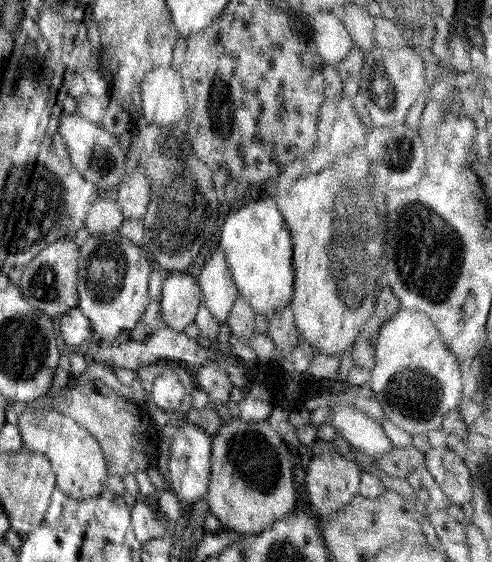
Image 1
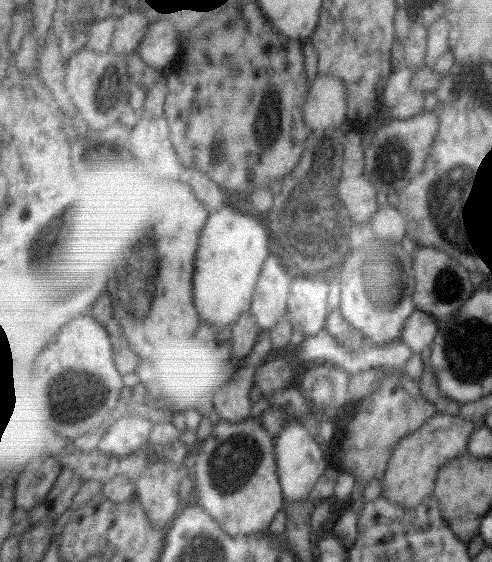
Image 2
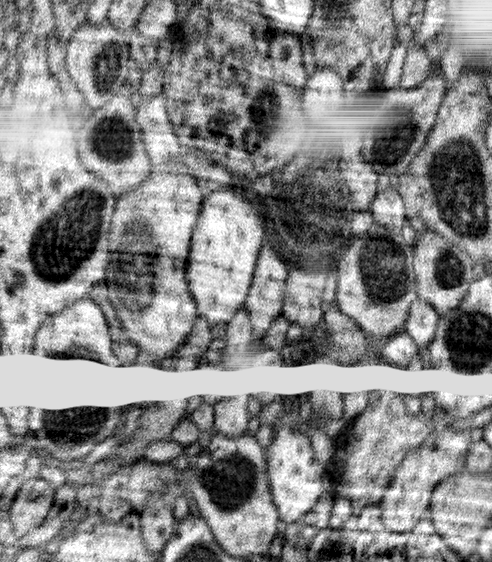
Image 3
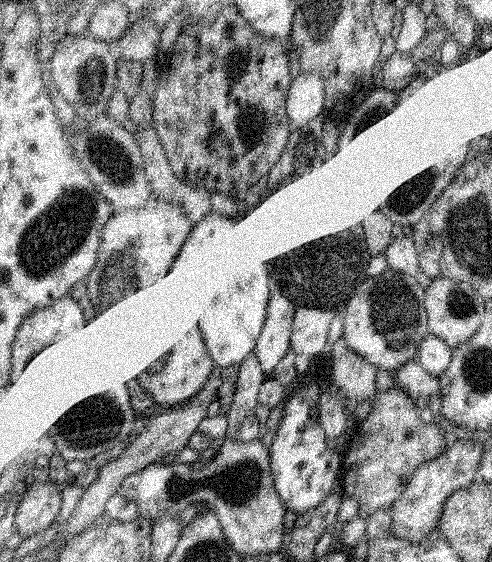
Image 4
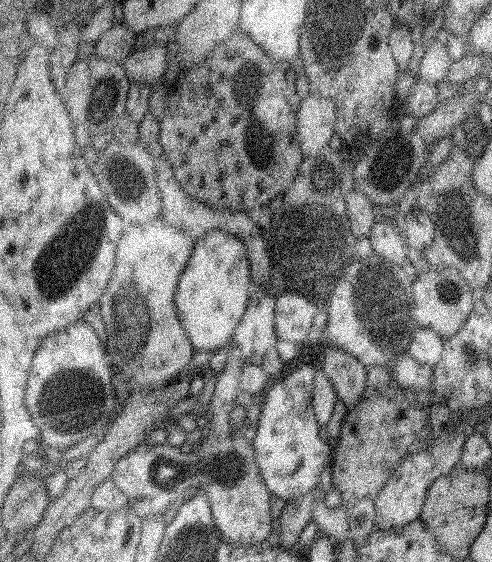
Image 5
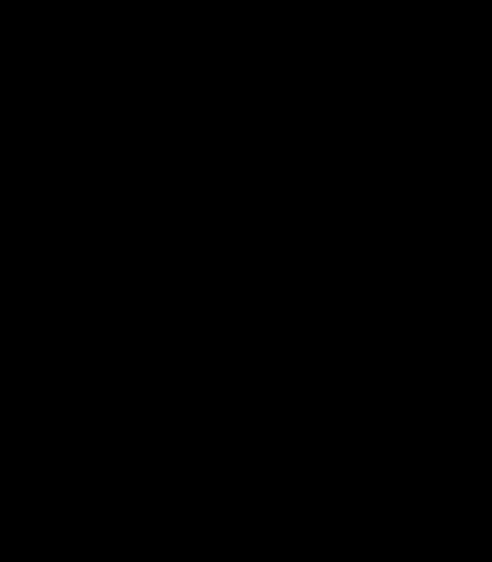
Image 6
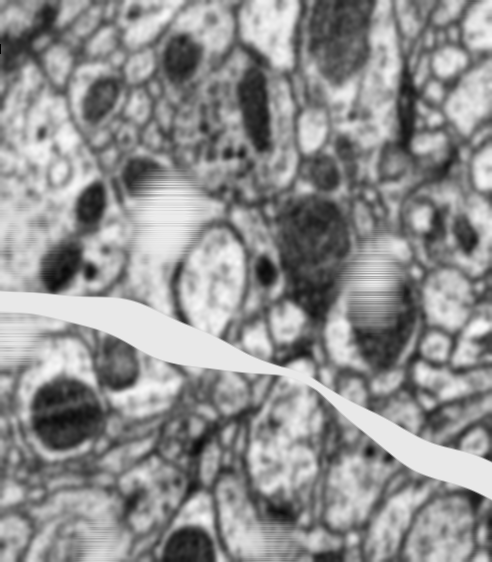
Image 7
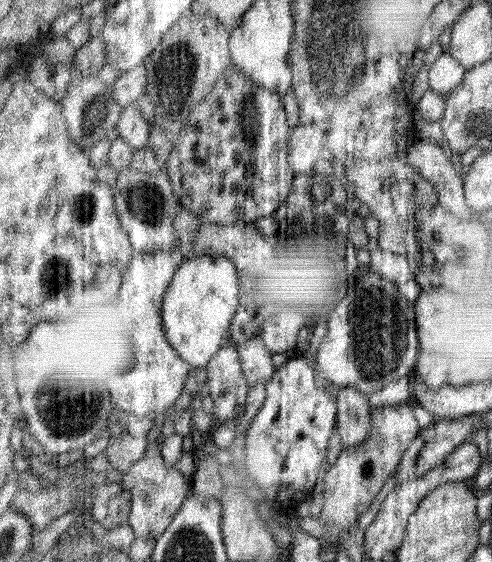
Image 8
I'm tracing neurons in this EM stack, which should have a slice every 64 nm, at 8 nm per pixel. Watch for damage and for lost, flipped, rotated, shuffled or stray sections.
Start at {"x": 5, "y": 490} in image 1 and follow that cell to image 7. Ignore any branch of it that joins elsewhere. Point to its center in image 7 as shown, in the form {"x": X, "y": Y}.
{"x": 443, "y": 539}

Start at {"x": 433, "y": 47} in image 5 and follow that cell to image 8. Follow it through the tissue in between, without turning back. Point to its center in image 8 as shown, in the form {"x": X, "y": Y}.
{"x": 446, "y": 74}

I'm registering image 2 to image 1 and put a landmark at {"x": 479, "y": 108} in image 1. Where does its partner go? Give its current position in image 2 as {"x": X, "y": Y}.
{"x": 12, "y": 108}

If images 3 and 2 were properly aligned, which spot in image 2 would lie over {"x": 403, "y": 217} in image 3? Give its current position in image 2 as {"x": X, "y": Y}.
{"x": 402, "y": 238}

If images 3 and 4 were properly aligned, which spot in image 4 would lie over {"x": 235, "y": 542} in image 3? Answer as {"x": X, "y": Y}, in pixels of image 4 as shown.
{"x": 245, "y": 537}

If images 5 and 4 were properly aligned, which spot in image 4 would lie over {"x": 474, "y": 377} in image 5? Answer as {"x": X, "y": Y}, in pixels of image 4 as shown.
{"x": 485, "y": 392}

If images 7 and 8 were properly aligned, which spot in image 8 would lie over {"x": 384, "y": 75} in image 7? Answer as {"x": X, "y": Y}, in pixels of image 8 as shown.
{"x": 380, "y": 86}

